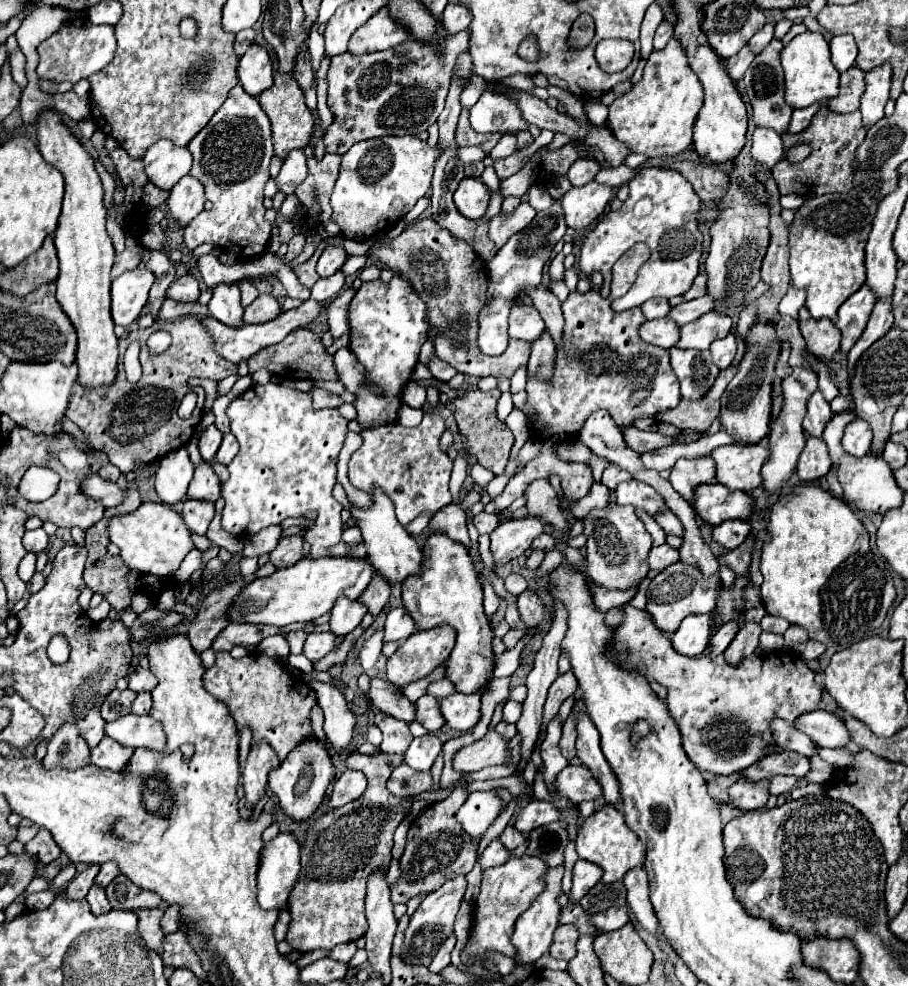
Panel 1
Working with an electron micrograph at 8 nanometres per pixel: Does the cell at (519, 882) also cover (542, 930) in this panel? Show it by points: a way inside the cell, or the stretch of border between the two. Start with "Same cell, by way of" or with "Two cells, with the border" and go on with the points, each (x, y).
Two cells, with the border (514, 958), (515, 948), (513, 948), (510, 937), (514, 932), (515, 922), (524, 911), (530, 908), (534, 899), (546, 889), (546, 873), (551, 868)

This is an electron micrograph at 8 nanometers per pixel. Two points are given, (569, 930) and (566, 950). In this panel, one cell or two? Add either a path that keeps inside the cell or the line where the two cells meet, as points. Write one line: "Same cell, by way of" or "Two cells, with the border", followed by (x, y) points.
Same cell, by way of (572, 940)

